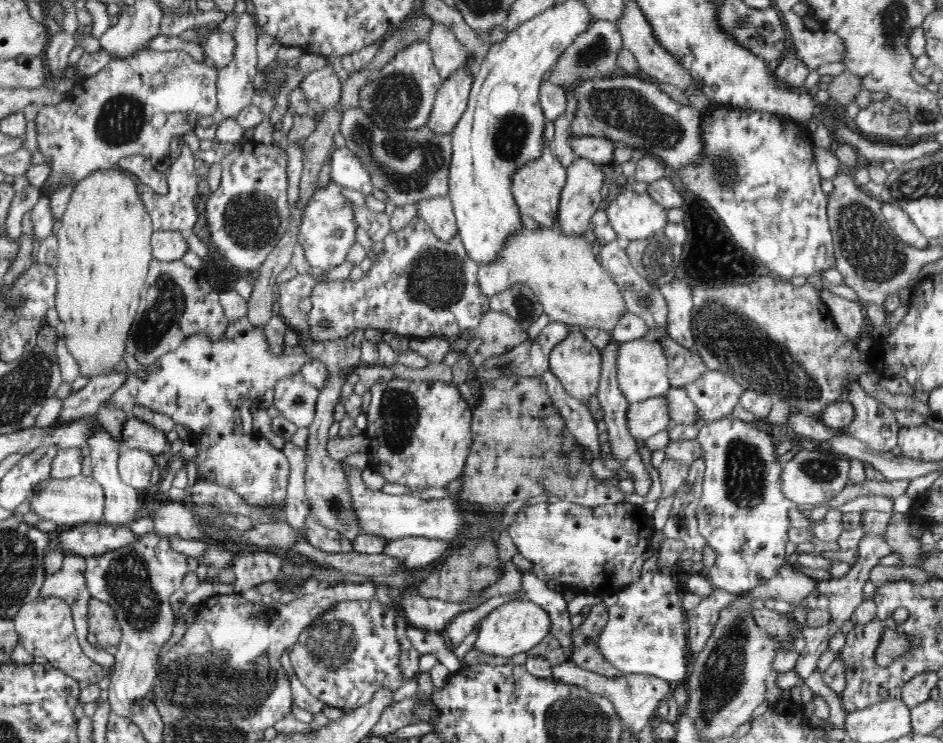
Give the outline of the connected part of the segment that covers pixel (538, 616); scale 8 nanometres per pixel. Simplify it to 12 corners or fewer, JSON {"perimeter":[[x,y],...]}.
{"perimeter":[[528,598],[500,600],[472,648],[508,658],[539,651],[550,615]]}

